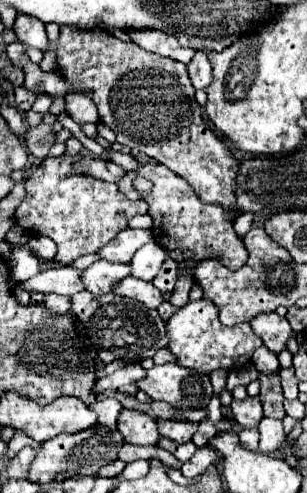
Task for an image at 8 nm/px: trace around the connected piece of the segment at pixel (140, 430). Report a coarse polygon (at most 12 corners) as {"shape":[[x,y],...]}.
{"shape":[[121,411],[117,429],[125,443],[155,447],[161,437],[153,417]]}

